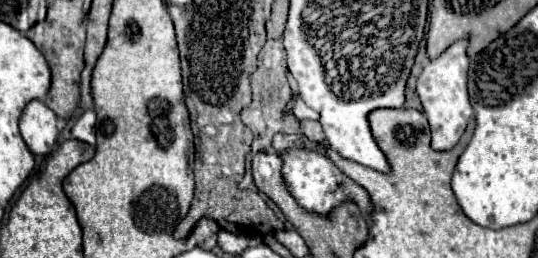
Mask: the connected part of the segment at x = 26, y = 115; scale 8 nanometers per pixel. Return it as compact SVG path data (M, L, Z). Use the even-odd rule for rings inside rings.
M30 101L20 117L20 135L34 155L48 155L58 139L58 117L42 101Z

